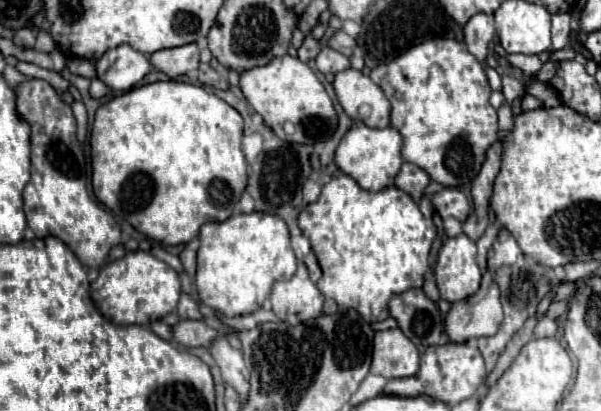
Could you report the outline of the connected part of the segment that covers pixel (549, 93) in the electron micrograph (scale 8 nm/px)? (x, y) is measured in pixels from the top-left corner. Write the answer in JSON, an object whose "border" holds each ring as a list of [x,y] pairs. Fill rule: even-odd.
{"border":[[[533,81],[529,85],[527,93],[541,99],[543,106],[547,108],[557,107],[561,104],[557,92],[549,85],[539,81]]]}

